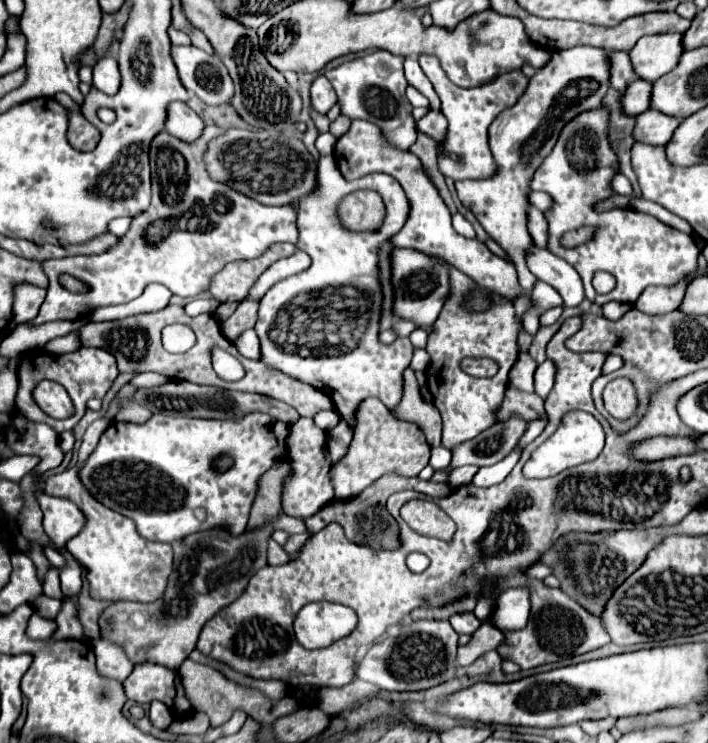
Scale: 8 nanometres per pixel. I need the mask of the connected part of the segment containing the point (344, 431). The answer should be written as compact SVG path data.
M340 418L338 426L330 430L328 434L328 452L330 452L330 460L336 462L340 460L340 456L346 454L348 444L352 442L352 428L348 428L348 424L344 424L344 418Z

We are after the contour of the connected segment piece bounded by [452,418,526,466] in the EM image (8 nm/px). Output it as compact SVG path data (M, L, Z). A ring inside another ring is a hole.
M520 418L498 422L492 428L480 432L480 436L452 448L452 466L492 466L514 450L524 430L526 422Z

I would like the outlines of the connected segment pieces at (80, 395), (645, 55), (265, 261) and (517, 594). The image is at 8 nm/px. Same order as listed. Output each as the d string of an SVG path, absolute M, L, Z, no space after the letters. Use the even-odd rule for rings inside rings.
M81 347L79 350L72 352L72 354L64 354L64 356L56 356L56 354L50 354L46 352L44 348L40 350L32 350L32 352L26 352L20 356L20 364L16 368L16 374L18 374L18 392L16 392L16 406L30 418L30 420L36 420L36 422L46 422L50 424L54 430L58 430L60 434L64 430L72 430L78 420L84 416L86 412L86 402L90 398L102 398L110 384L114 382L114 378L118 376L118 368L116 368L116 358L102 350L102 348L93 347ZM40 380L54 380L58 384L62 384L66 388L66 392L70 394L70 400L74 404L74 416L72 418L64 418L64 420L56 420L56 418L50 418L48 414L44 414L32 400L32 390L34 386L40 382Z
M654 34L640 38L628 52L636 76L654 82L670 72L682 54L680 38L682 34Z
M272 244L260 258L254 260L238 260L226 264L214 278L208 288L210 296L222 302L242 300L250 286L258 280L258 276L276 260L292 256L296 252L294 244Z
M508 588L500 596L502 598L498 598L498 606L484 622L492 624L494 628L502 632L524 628L524 624L528 622L528 614L530 614L528 588ZM504 604L506 604L506 612L504 612Z

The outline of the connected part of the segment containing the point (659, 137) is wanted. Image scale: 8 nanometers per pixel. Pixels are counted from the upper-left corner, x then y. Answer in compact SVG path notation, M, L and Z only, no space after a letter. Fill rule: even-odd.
M650 108L648 112L642 112L640 116L636 116L636 128L632 134L636 136L636 142L664 146L670 140L672 132L676 130L678 124L680 124L680 120L660 114Z

